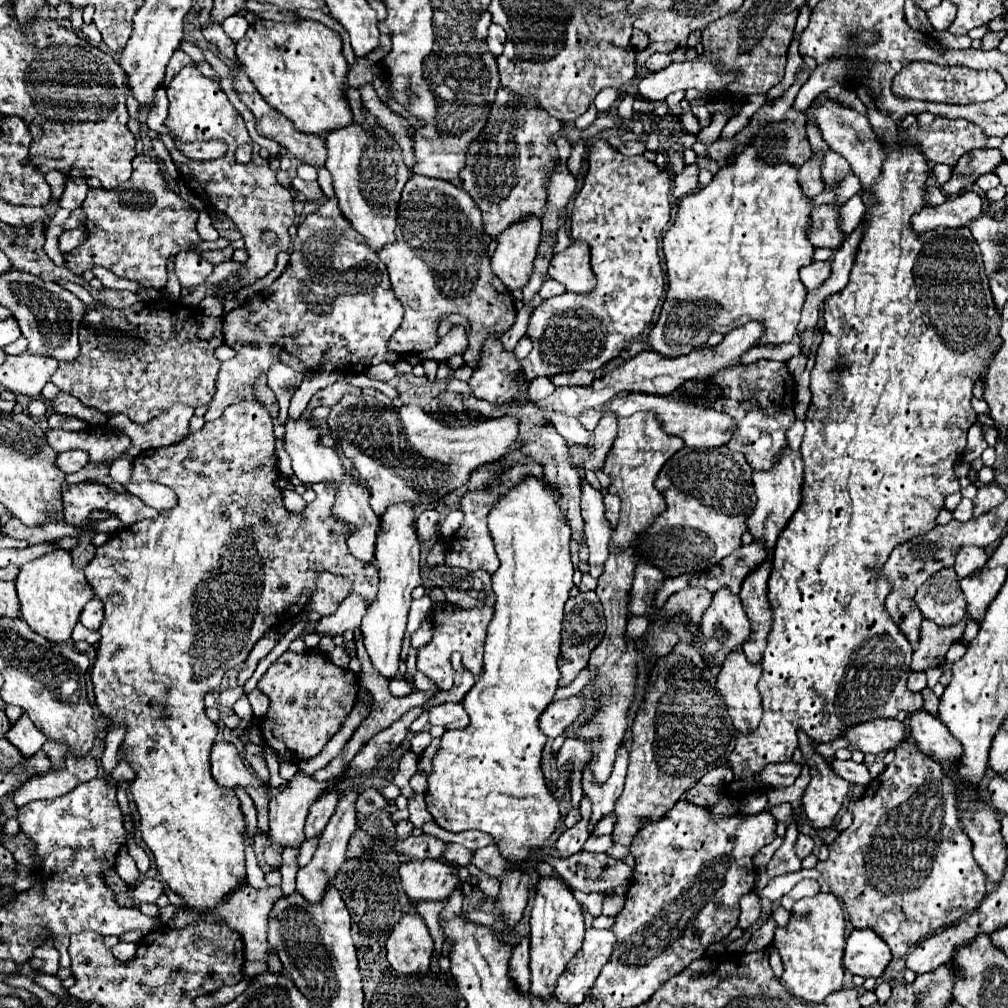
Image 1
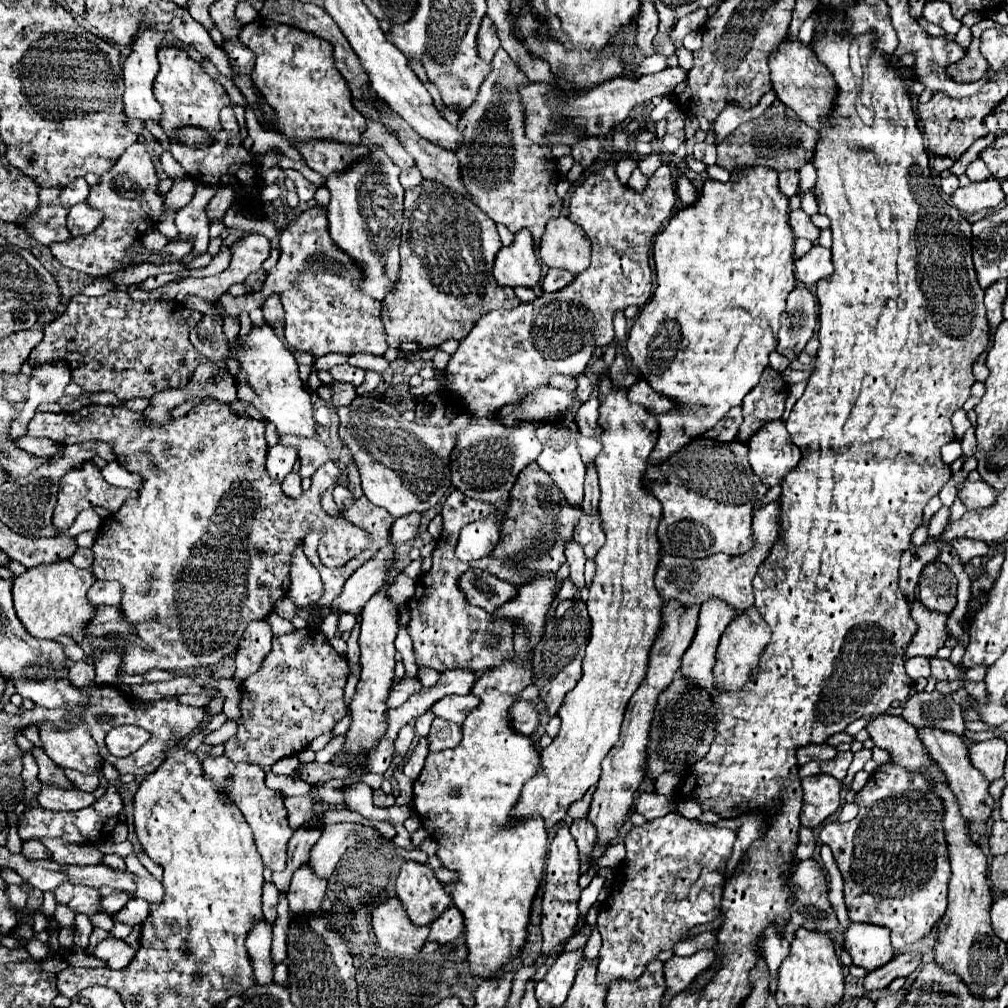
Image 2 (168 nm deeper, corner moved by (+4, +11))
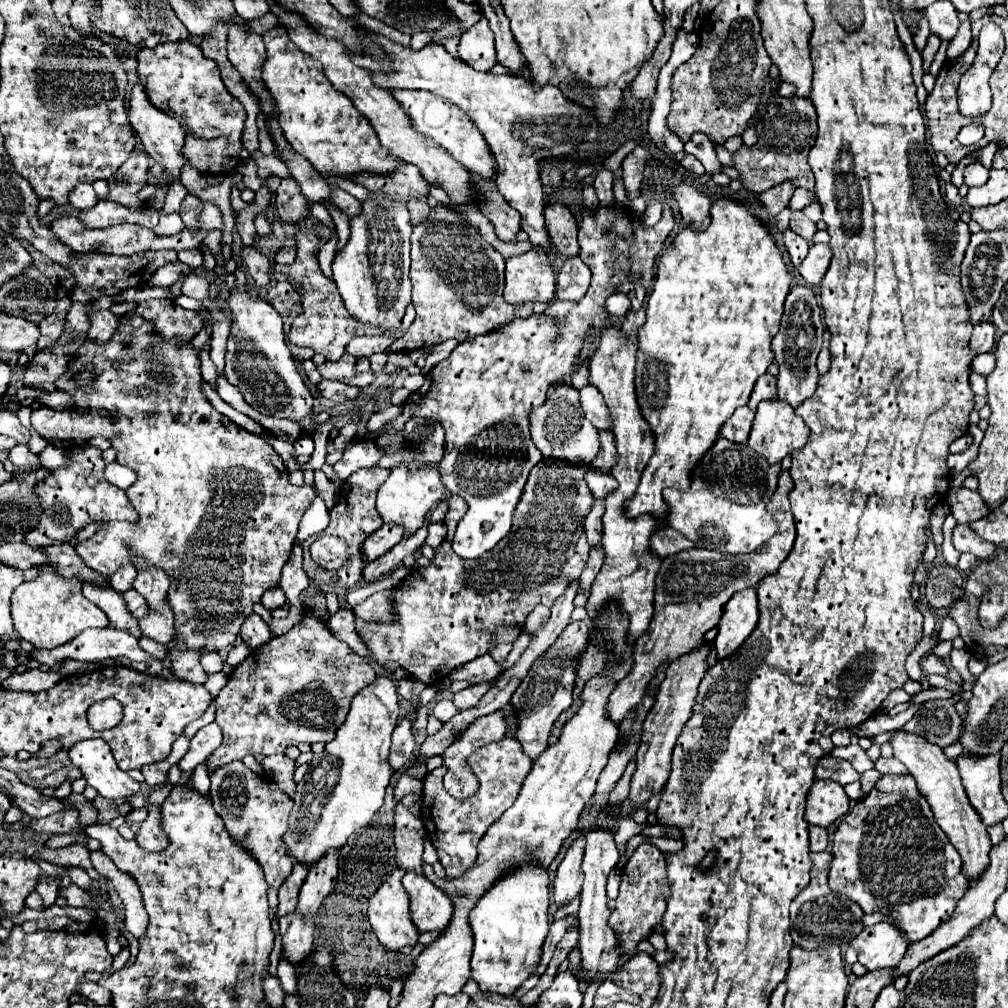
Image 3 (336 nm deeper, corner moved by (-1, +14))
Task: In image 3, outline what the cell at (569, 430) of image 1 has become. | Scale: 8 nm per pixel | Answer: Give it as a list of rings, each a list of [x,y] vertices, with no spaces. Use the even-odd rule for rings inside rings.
[[[592,468],[586,470],[586,482],[596,498],[604,498],[612,488],[616,488],[616,478],[610,472],[598,472]]]

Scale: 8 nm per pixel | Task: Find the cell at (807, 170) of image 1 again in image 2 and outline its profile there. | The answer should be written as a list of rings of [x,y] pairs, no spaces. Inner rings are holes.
[[[783,171],[779,175],[779,191],[783,191],[783,195],[793,197],[799,191],[799,175],[797,171]]]

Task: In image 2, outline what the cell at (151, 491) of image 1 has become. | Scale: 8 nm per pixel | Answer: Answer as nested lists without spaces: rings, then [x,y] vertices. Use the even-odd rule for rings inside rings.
[[[113,461],[113,463],[107,463],[107,467],[101,469],[101,475],[103,479],[113,485],[113,487],[125,487],[125,489],[139,489],[143,479],[135,473],[129,473],[121,463]]]

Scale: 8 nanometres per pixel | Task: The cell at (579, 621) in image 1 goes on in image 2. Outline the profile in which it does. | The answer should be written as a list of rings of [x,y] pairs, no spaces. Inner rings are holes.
[[[561,601],[555,613],[555,619],[547,625],[539,647],[535,647],[535,683],[539,689],[539,699],[547,705],[547,715],[557,715],[563,705],[565,695],[575,687],[581,675],[581,659],[591,635],[591,619],[587,615],[587,605],[583,601]]]

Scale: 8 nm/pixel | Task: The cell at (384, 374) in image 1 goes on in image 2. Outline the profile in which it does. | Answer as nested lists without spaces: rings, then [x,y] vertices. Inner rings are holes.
[[[367,371],[367,377],[365,377],[363,385],[355,387],[355,393],[357,393],[357,395],[367,395],[367,393],[371,393],[371,391],[379,385],[379,381],[381,381],[381,375],[379,375],[379,373]]]

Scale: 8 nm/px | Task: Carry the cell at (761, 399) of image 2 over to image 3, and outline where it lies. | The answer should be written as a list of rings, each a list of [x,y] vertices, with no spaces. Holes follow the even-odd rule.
[[[772,374],[760,376],[760,380],[756,382],[756,388],[754,388],[752,396],[750,396],[750,402],[748,402],[748,408],[752,412],[756,412],[756,408],[758,408],[758,404],[762,400],[778,400],[778,386],[776,386],[776,382],[778,382],[778,378],[772,376]]]

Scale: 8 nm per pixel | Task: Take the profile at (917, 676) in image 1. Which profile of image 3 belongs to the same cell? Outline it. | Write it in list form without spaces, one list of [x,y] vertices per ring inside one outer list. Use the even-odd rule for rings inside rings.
[[[928,654],[922,660],[922,670],[924,670],[924,674],[948,674],[946,664],[938,656],[934,656],[934,654]]]

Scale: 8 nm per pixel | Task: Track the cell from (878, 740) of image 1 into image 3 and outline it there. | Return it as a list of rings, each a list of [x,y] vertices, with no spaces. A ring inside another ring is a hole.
[[[896,730],[894,736],[890,738],[890,744],[894,748],[894,758],[898,758],[908,768],[908,772],[916,778],[916,784],[918,784],[920,792],[926,796],[938,826],[946,832],[948,840],[958,850],[960,858],[962,858],[964,876],[970,882],[974,882],[976,878],[980,878],[986,872],[986,868],[990,864],[988,852],[992,848],[992,842],[990,842],[990,836],[988,836],[986,826],[980,820],[978,812],[972,810],[972,804],[964,792],[956,764],[946,758],[946,754],[940,746],[924,740],[922,736],[904,732],[904,730]]]

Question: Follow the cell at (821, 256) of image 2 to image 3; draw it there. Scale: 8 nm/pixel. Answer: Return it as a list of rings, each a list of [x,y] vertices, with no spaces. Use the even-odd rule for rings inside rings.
[[[812,244],[808,256],[798,266],[798,272],[808,282],[808,286],[818,286],[824,272],[828,270],[830,260],[832,260],[832,248],[828,244]]]

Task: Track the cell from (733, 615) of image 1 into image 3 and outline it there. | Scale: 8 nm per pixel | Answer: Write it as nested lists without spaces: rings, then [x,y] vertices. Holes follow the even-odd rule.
[[[704,642],[700,648],[676,658],[670,664],[670,668],[666,672],[666,680],[662,682],[660,692],[656,696],[656,702],[644,720],[642,740],[640,740],[640,748],[636,752],[636,772],[634,772],[632,782],[630,782],[630,796],[628,798],[632,800],[632,804],[646,802],[652,794],[660,792],[664,788],[664,784],[668,782],[672,750],[676,746],[676,740],[678,740],[684,724],[692,716],[694,700],[698,696],[698,686],[710,668],[708,654],[710,654],[710,646],[708,646],[708,642]]]

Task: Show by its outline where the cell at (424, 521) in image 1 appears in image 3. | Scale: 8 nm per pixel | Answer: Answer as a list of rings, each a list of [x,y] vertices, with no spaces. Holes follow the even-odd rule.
[[[384,524],[378,528],[366,542],[364,542],[364,558],[376,560],[384,552],[388,552],[392,546],[396,546],[400,540],[404,540],[404,528],[398,524]]]

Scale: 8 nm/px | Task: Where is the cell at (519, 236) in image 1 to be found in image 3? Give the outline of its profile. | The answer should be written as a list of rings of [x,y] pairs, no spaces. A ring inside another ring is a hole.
[[[532,246],[532,250],[506,260],[504,298],[510,304],[536,300],[548,304],[554,298],[554,268],[544,250]]]

